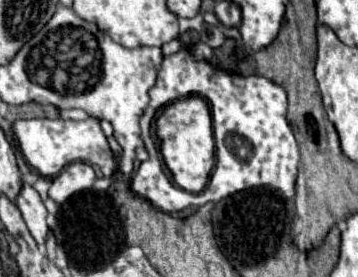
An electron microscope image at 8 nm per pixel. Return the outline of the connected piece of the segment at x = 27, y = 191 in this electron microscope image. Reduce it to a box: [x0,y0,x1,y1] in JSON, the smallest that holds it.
[16,183,48,247]

